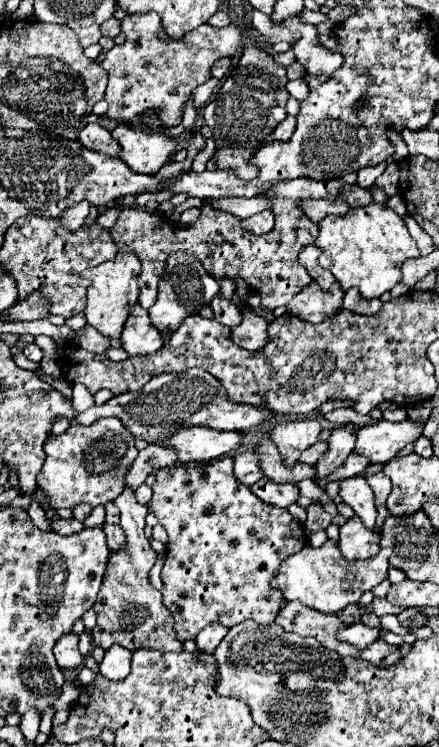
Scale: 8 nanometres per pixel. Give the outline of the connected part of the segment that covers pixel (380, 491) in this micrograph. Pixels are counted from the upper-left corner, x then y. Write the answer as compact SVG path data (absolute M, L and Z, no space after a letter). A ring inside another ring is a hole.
M382 472L378 474L372 474L366 478L366 482L370 484L370 488L374 490L374 496L376 496L376 508L378 508L378 526L384 522L384 516L388 516L388 510L386 510L386 498L388 498L388 492L392 488L388 476L384 476Z

